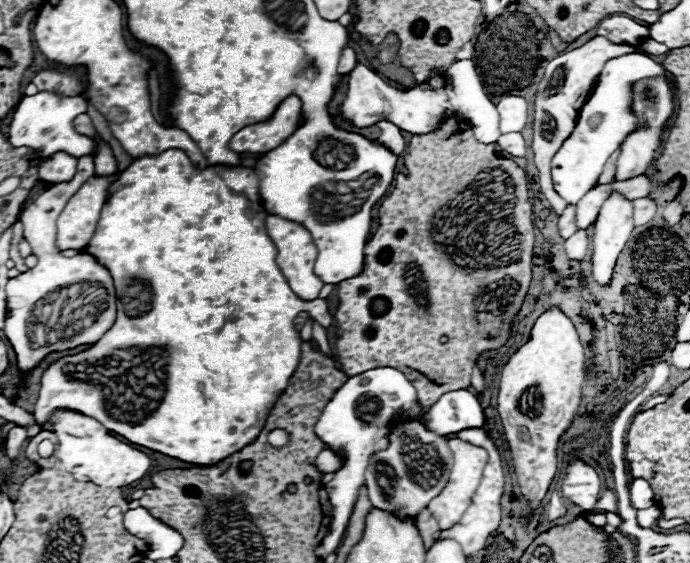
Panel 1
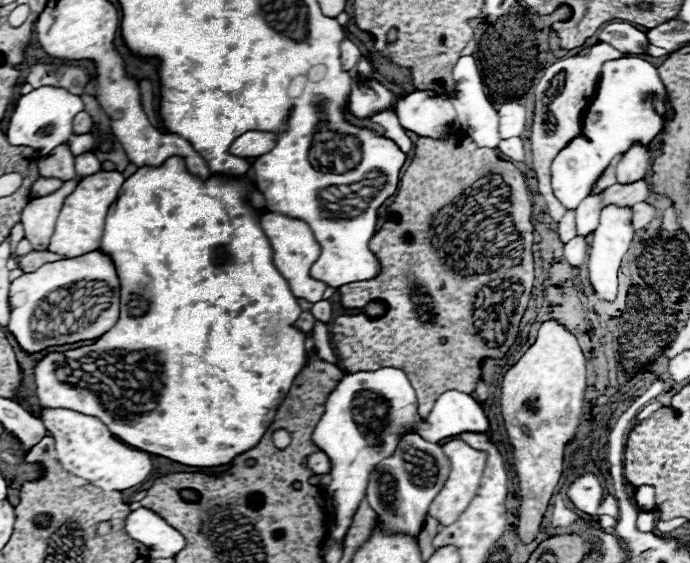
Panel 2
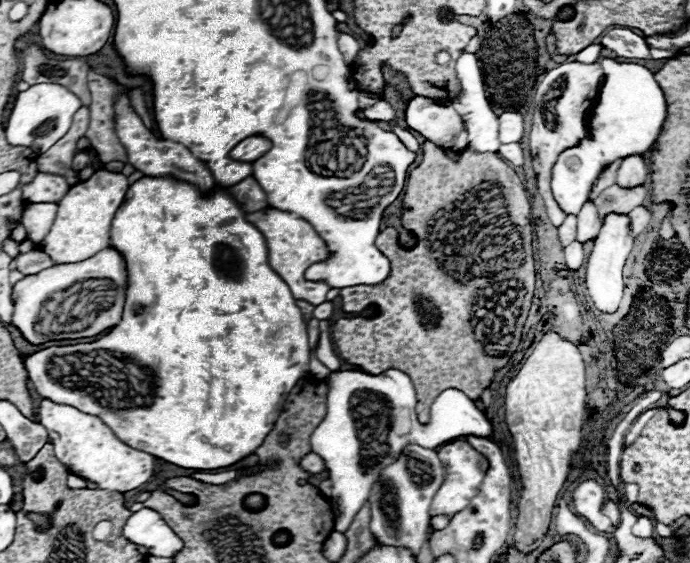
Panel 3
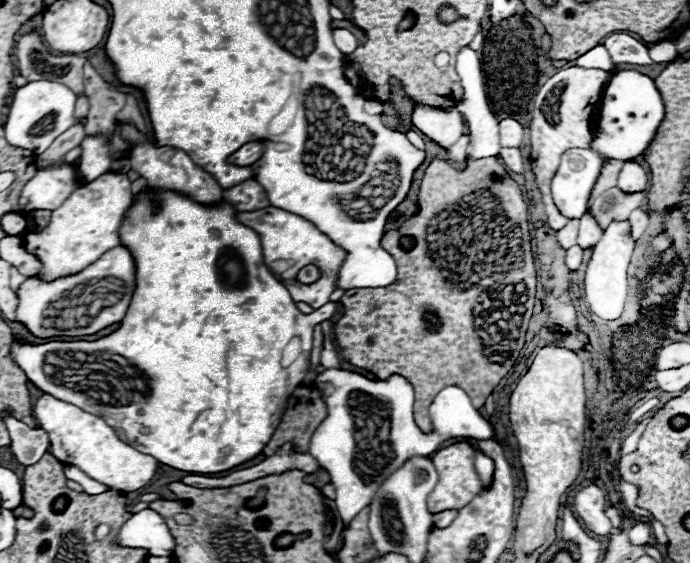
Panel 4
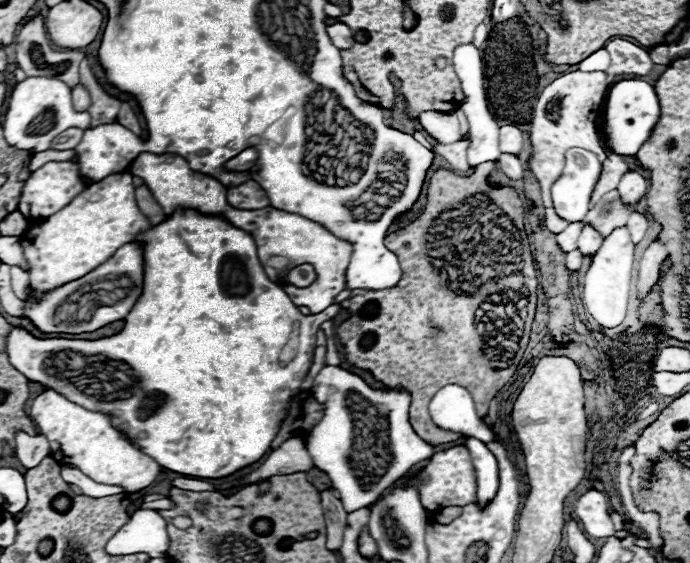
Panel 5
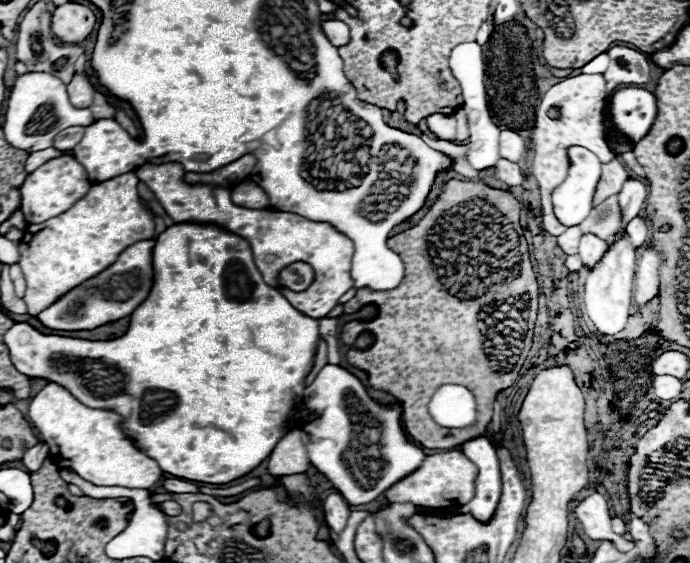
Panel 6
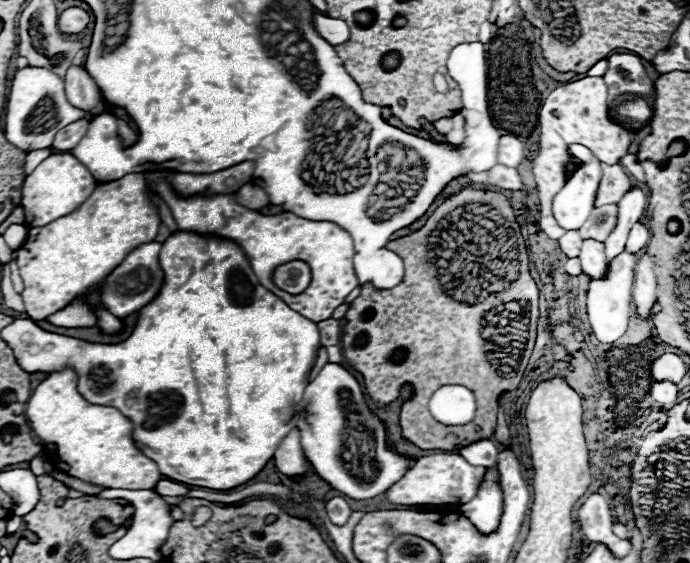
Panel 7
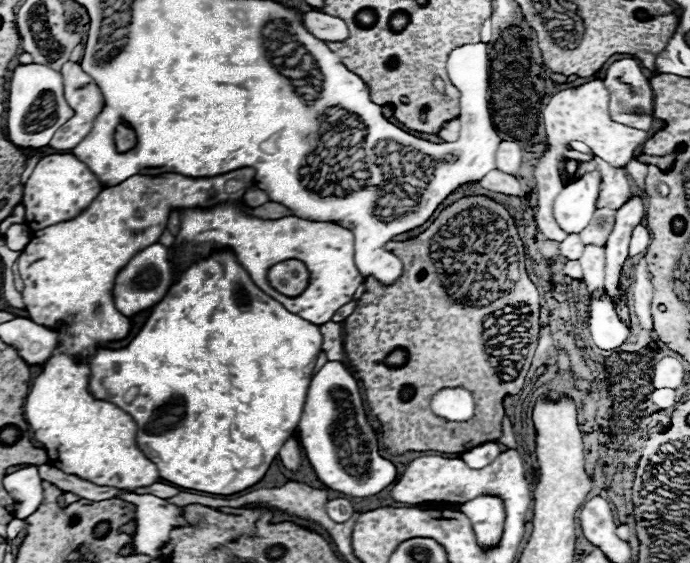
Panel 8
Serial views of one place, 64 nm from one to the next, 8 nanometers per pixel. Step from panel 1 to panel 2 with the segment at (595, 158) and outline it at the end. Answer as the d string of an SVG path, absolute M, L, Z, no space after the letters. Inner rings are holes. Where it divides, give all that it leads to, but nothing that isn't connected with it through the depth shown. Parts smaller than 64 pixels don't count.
M624 56L604 64L596 96L584 114L580 136L552 160L552 190L568 210L574 210L592 192L592 186L616 154L626 152L636 140L650 142L662 130L664 122L646 100L648 92L664 94L664 84L658 68L642 56Z

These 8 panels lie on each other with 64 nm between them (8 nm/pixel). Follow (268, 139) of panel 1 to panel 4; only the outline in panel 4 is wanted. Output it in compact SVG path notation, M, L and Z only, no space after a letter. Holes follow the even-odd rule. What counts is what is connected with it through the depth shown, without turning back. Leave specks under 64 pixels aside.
M250 142L250 144L244 144L236 150L236 154L232 154L228 158L230 164L236 164L236 166L250 166L254 164L256 160L260 160L264 152L264 142Z

